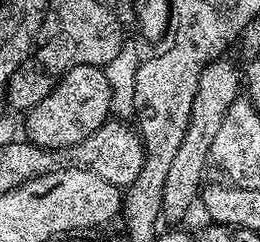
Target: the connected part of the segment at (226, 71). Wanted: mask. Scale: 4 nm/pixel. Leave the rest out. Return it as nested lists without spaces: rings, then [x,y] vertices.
[[[229,59],[211,61],[202,71],[198,79],[198,91],[194,91],[194,103],[190,111],[190,123],[186,127],[186,139],[182,139],[182,147],[178,147],[178,155],[174,155],[174,163],[170,163],[170,175],[166,175],[164,188],[163,216],[180,223],[188,213],[188,208],[200,200],[202,182],[205,180],[204,168],[210,165],[210,150],[214,143],[214,135],[218,135],[218,127],[222,127],[222,119],[226,111],[230,111],[230,103],[242,93],[242,69]]]

